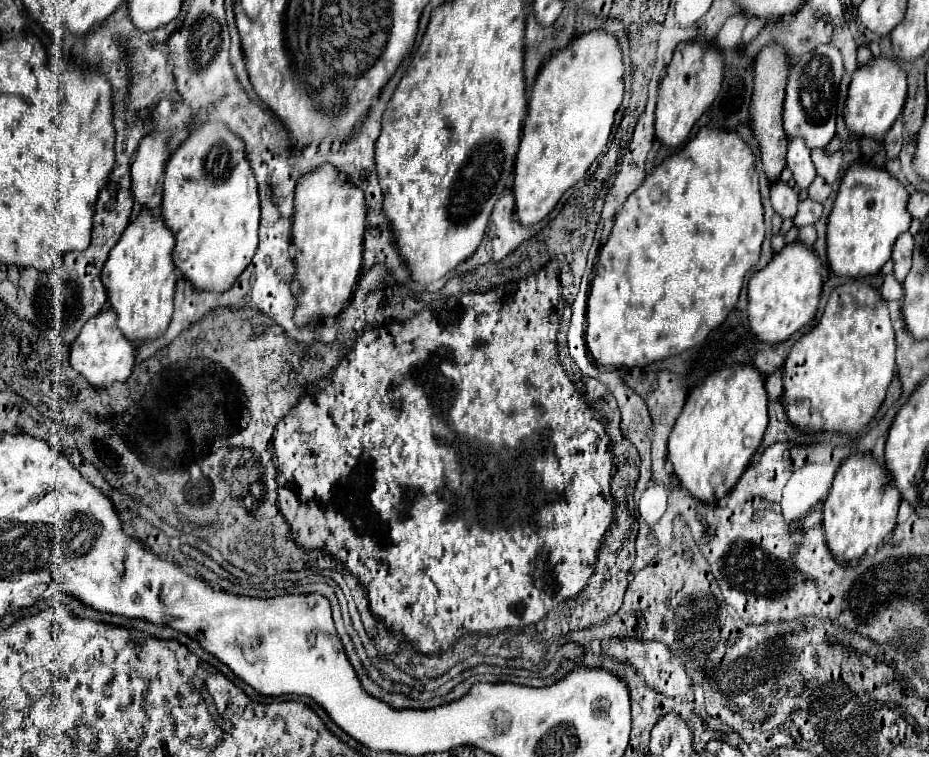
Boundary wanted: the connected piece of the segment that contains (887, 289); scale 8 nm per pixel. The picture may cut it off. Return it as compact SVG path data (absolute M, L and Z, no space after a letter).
M889 273L889 275L885 277L883 287L881 287L881 295L883 295L887 301L891 301L891 299L899 301L899 299L903 299L903 285L893 277L893 273Z

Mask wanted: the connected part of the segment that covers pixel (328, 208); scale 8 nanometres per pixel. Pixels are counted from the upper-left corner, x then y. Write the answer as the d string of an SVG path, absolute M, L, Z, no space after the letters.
M323 165L299 179L293 211L295 277L291 281L291 291L297 299L293 317L299 327L337 317L349 301L361 273L365 223L367 209L361 189L341 183L335 167Z

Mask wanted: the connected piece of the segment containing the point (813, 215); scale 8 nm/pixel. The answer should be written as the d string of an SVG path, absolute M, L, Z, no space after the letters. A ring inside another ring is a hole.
M805 199L805 201L799 203L799 211L797 211L793 223L795 223L797 227L813 225L813 223L821 217L821 211L823 211L821 203L817 203L817 201L813 201L813 199Z

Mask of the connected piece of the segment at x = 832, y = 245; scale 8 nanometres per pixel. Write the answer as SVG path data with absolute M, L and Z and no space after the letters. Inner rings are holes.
M855 163L845 173L837 199L827 219L827 261L835 275L867 277L891 259L895 239L911 225L905 187L885 169Z

